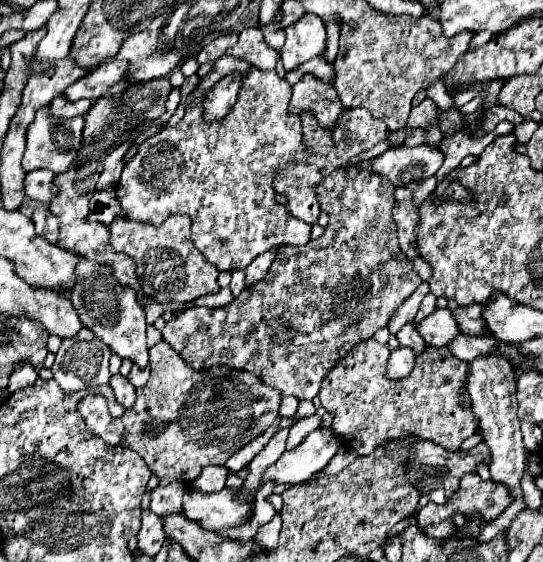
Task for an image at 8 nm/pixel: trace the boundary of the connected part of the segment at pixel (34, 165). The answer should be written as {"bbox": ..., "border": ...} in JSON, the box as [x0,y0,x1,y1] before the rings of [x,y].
{"bbox":[23,105,83,173],"border":[[[43,105],[37,113],[33,123],[27,127],[27,149],[23,155],[23,169],[51,169],[53,173],[63,173],[69,163],[75,159],[81,147],[81,131],[83,131],[83,117],[73,119],[53,119],[47,105]]]}

